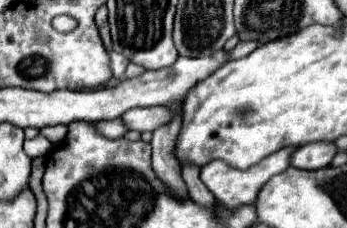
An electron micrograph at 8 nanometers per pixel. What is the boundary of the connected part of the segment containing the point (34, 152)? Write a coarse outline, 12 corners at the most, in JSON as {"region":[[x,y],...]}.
{"region":[[44,135],[24,141],[24,151],[34,157],[46,157],[52,143]]}

